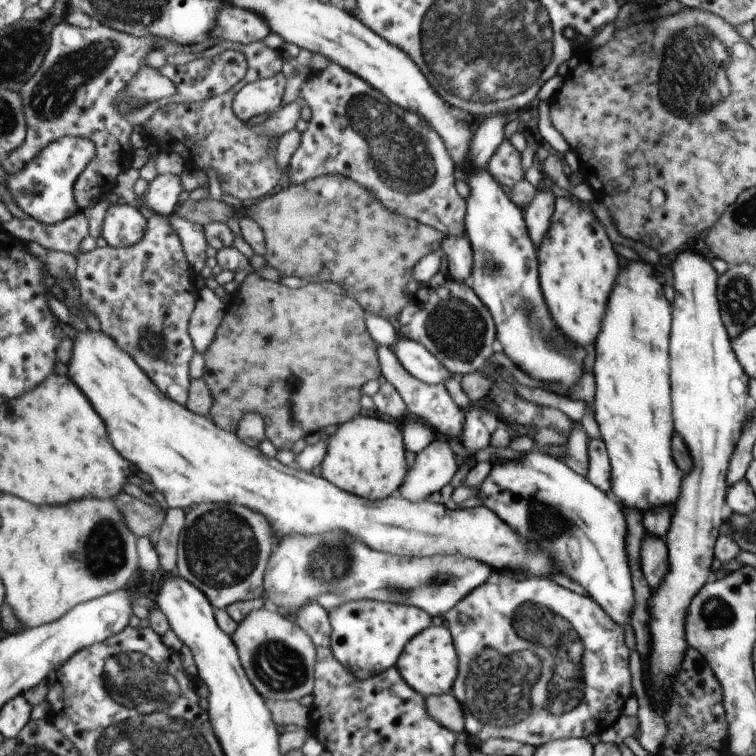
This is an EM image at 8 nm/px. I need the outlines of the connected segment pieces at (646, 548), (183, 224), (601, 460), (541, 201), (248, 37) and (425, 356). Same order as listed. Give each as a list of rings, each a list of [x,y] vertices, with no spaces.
[[[645,534],[641,540],[640,548],[640,556],[643,556],[643,576],[651,588],[657,588],[661,584],[663,576],[667,574],[665,570],[669,568],[663,538]]]
[[[175,213],[167,215],[167,218],[169,218],[171,226],[175,228],[175,232],[179,234],[191,266],[197,272],[201,272],[207,266],[207,248],[209,248],[205,227]]]
[[[601,438],[587,439],[588,467],[586,479],[603,494],[611,494],[610,464]]]
[[[536,190],[535,196],[531,198],[531,202],[528,202],[524,209],[527,232],[531,241],[534,241],[537,247],[549,230],[551,214],[554,210],[554,198],[555,196],[551,190]]]
[[[226,5],[219,10],[219,18],[209,38],[221,41],[239,41],[243,44],[261,42],[271,34],[267,20],[251,10]]]
[[[396,334],[391,352],[405,372],[425,384],[443,384],[452,376],[424,346],[401,334]]]

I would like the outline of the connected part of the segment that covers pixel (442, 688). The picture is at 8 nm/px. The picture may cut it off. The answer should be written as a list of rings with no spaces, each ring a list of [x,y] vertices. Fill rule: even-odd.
[[[442,624],[430,625],[407,641],[407,644],[403,646],[400,658],[397,658],[397,662],[395,662],[395,668],[398,669],[399,676],[403,677],[403,680],[415,692],[425,698],[450,692],[451,686],[457,678],[457,662],[457,653],[447,628]]]

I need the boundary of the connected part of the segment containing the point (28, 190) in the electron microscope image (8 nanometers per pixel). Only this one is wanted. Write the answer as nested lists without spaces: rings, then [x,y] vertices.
[[[66,136],[39,152],[21,172],[7,175],[6,188],[13,197],[15,204],[29,217],[45,225],[60,224],[81,212],[75,196],[75,183],[95,160],[97,149],[91,140]]]

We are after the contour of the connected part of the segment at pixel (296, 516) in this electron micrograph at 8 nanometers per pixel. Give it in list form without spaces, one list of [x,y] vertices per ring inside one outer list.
[[[102,329],[98,331],[84,330],[77,332],[71,359],[68,362],[68,376],[91,396],[95,408],[103,412],[103,420],[107,420],[109,436],[115,440],[115,446],[129,462],[134,463],[142,472],[148,474],[156,492],[165,496],[169,508],[193,507],[193,504],[215,502],[217,504],[241,504],[259,514],[263,514],[271,528],[275,530],[277,542],[285,536],[317,536],[325,532],[343,530],[349,536],[361,540],[367,548],[375,552],[389,553],[393,556],[433,555],[463,556],[483,561],[489,568],[509,573],[517,578],[547,579],[555,572],[553,560],[545,550],[539,552],[537,544],[527,542],[523,536],[515,532],[506,521],[495,516],[487,507],[480,505],[471,508],[449,509],[446,505],[429,502],[427,498],[419,502],[409,502],[398,494],[389,495],[386,499],[365,500],[363,497],[345,492],[336,487],[325,477],[315,476],[294,464],[281,464],[275,458],[267,458],[259,447],[251,448],[235,432],[221,428],[210,417],[191,412],[186,405],[175,402],[171,397],[151,380],[150,376],[139,366],[129,352],[119,348],[112,336]]]

